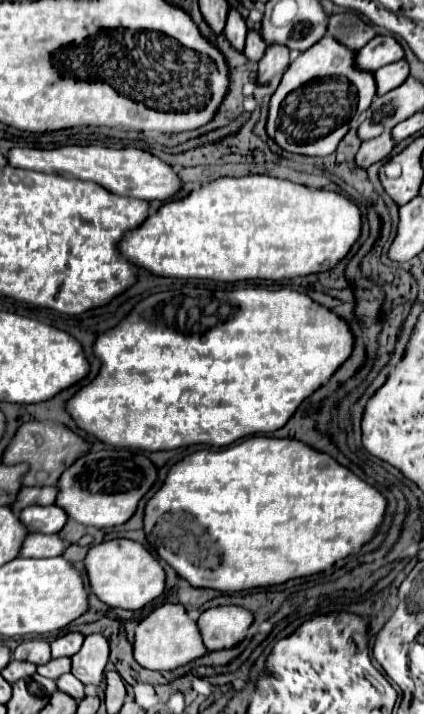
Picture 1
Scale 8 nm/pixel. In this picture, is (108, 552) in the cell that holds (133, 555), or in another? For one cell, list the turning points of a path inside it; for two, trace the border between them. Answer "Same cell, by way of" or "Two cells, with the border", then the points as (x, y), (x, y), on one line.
Same cell, by way of (120, 555)

